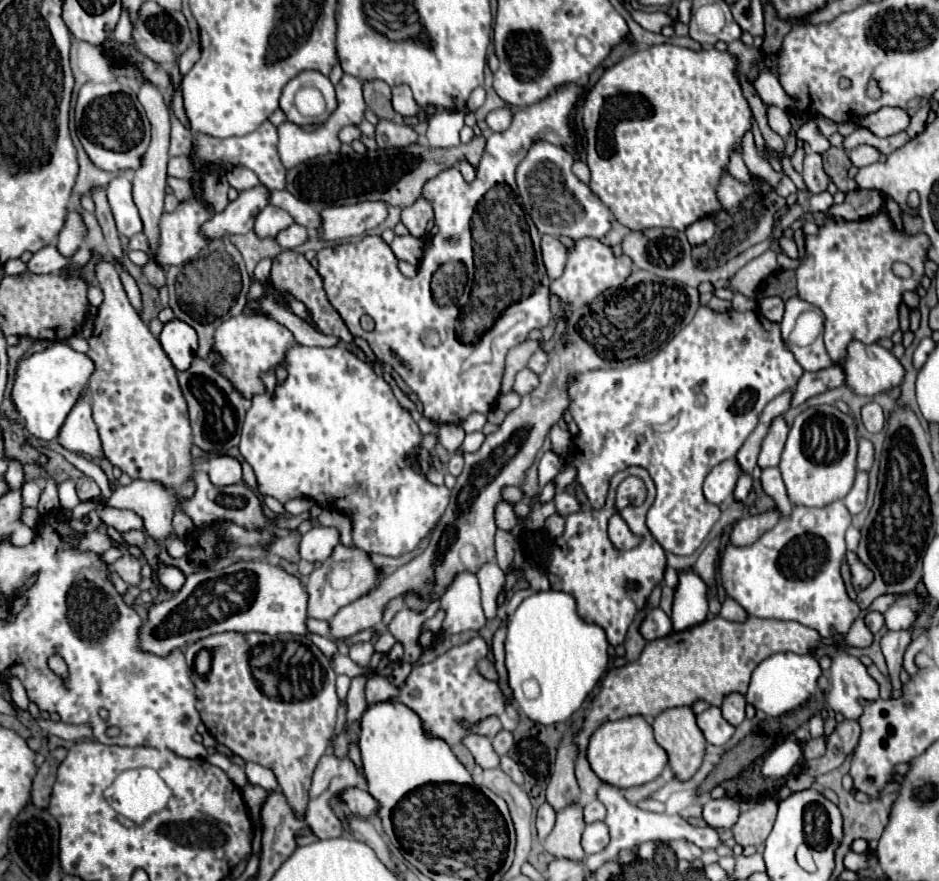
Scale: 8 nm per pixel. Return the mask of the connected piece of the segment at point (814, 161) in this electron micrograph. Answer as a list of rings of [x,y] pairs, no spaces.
[[[807,153],[803,161],[803,181],[811,193],[821,193],[827,189],[827,173],[823,169],[823,157],[819,153]]]

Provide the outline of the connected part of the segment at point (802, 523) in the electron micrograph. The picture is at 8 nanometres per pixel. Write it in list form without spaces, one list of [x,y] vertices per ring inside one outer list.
[[[835,501],[827,507],[813,509],[803,505],[793,505],[791,515],[781,517],[779,523],[763,533],[755,543],[737,547],[727,541],[725,551],[717,555],[715,573],[717,585],[707,587],[707,599],[715,597],[719,591],[719,581],[727,597],[735,599],[749,615],[761,619],[783,619],[783,621],[797,621],[815,629],[823,639],[831,639],[833,635],[843,635],[849,631],[851,623],[859,615],[859,605],[849,599],[843,577],[841,577],[841,563],[845,559],[845,531],[851,525],[851,513],[841,501]]]

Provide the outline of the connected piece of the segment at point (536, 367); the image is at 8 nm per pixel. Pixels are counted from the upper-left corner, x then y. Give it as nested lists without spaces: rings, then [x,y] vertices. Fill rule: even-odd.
[[[537,349],[535,355],[533,355],[533,357],[529,359],[529,363],[527,363],[527,367],[529,367],[533,373],[537,373],[537,375],[543,373],[545,365],[547,365],[547,353],[541,351],[541,349]]]

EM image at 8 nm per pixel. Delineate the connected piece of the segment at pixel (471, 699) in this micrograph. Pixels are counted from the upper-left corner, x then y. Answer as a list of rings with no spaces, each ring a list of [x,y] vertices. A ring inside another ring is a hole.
[[[469,641],[461,647],[449,649],[433,663],[413,667],[405,687],[401,687],[401,697],[393,701],[401,701],[411,707],[421,717],[429,735],[441,737],[449,745],[461,743],[461,739],[469,735],[469,731],[461,727],[461,719],[477,723],[489,715],[501,715],[505,711],[505,697],[499,685],[495,681],[487,681],[477,673],[477,659],[485,657],[487,651],[487,647],[473,647],[473,641]]]

